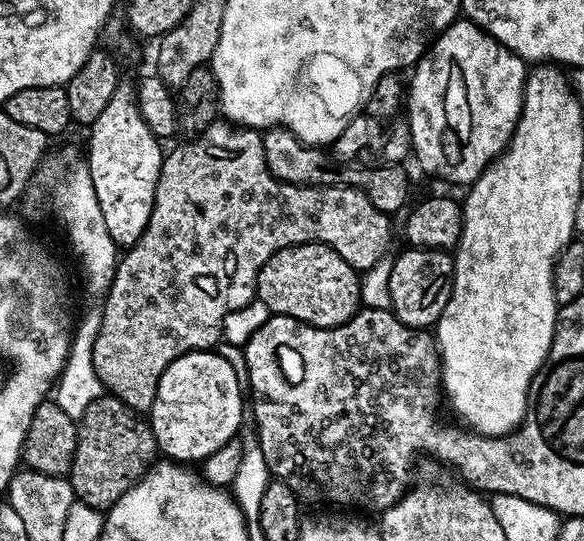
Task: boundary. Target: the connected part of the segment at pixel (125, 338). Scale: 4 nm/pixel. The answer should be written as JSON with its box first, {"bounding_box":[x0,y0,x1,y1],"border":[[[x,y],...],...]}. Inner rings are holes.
{"bounding_box":[92,121,392,413],"border":[[[217,121],[204,130],[202,137],[195,141],[184,141],[181,147],[176,147],[165,154],[164,164],[160,166],[158,185],[154,193],[154,205],[150,213],[150,221],[138,237],[133,247],[127,248],[119,256],[116,264],[116,272],[112,275],[112,284],[108,286],[106,298],[103,300],[102,314],[100,316],[100,328],[98,337],[92,346],[92,360],[94,361],[94,373],[98,373],[100,386],[109,395],[121,399],[131,411],[137,413],[151,412],[154,405],[154,397],[158,389],[158,381],[162,373],[175,359],[182,357],[188,351],[207,351],[217,346],[222,339],[222,332],[226,326],[228,311],[235,313],[244,310],[247,303],[256,298],[256,282],[260,267],[266,265],[268,258],[287,247],[297,247],[299,243],[324,243],[330,249],[338,252],[357,273],[369,271],[378,261],[382,261],[388,254],[388,246],[392,243],[392,227],[389,216],[384,215],[360,191],[352,187],[295,187],[289,183],[283,183],[270,173],[264,156],[264,141],[259,130],[250,127],[235,127],[227,121]]]}

